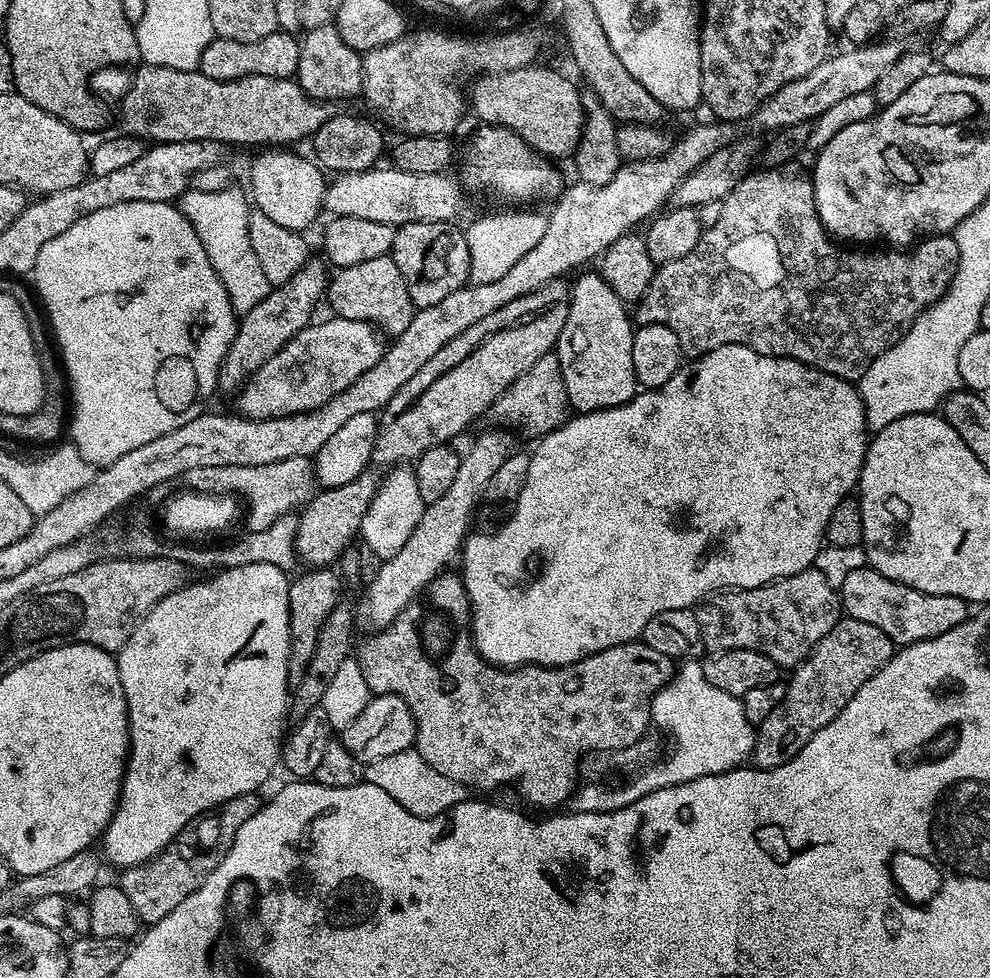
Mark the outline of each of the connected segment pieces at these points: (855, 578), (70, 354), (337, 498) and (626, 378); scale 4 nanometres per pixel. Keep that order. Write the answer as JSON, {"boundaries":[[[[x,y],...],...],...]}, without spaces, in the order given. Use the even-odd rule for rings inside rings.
{"boundaries":[[[[867,566],[855,568],[846,582],[839,584],[838,591],[840,606],[847,619],[878,626],[878,630],[889,636],[896,646],[938,638],[938,634],[946,634],[946,630],[962,626],[970,615],[970,605],[962,598],[954,598],[950,594],[922,594],[922,590],[902,586],[902,582],[894,582]]],[[[118,202],[118,206],[106,206],[106,210],[98,210],[94,214],[86,214],[86,218],[78,218],[78,222],[70,226],[70,230],[65,230],[63,234],[58,234],[58,238],[53,238],[51,242],[46,242],[46,246],[42,246],[38,262],[33,266],[30,276],[31,279],[36,279],[35,295],[46,316],[52,319],[52,332],[64,351],[62,364],[70,381],[70,400],[71,403],[72,400],[76,403],[76,413],[73,416],[71,413],[70,416],[70,440],[93,466],[113,464],[115,460],[122,458],[122,454],[130,454],[130,450],[146,446],[146,442],[154,442],[154,438],[162,438],[170,434],[170,430],[178,430],[178,426],[186,426],[186,422],[201,416],[207,409],[204,407],[207,406],[208,399],[217,395],[216,379],[226,358],[226,350],[230,350],[230,342],[234,342],[238,314],[232,308],[226,286],[222,286],[218,274],[214,274],[210,258],[206,258],[206,250],[202,250],[202,242],[198,234],[194,234],[194,226],[190,226],[175,203]]],[[[375,467],[364,469],[358,478],[346,482],[346,486],[324,488],[317,491],[299,513],[296,526],[296,551],[305,565],[326,568],[335,565],[345,552],[353,547],[352,539],[360,536],[362,520],[372,501],[372,493],[378,487]]],[[[585,271],[585,276],[575,277],[576,285],[572,288],[572,296],[567,297],[568,313],[566,326],[562,326],[562,334],[554,349],[558,362],[562,366],[562,382],[566,382],[566,394],[569,405],[577,413],[597,412],[614,406],[622,406],[636,396],[638,385],[634,374],[632,347],[634,346],[634,320],[624,301],[605,285],[604,279],[595,271]]]]}

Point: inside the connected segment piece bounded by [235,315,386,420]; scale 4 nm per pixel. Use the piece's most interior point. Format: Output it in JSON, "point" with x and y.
{"point":[321,360]}

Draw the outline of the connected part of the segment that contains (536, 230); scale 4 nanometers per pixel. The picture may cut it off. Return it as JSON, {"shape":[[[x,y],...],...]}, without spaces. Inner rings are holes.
{"shape":[[[496,212],[493,216],[480,216],[469,228],[463,229],[466,246],[470,246],[470,280],[474,284],[495,282],[509,273],[510,268],[546,234],[548,217],[540,212]]]}

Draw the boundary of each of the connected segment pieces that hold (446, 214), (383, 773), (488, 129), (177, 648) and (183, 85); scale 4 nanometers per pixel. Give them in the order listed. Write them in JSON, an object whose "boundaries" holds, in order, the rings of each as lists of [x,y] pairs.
{"boundaries":[[[[377,166],[361,172],[341,172],[324,189],[323,211],[329,217],[366,218],[399,228],[410,222],[453,221],[464,206],[461,181],[449,173],[411,174],[394,166]]],[[[415,750],[402,754],[390,754],[390,758],[378,758],[374,762],[365,764],[364,779],[367,783],[378,786],[390,794],[403,808],[410,810],[415,816],[437,816],[453,808],[460,800],[465,799],[466,789],[463,784],[446,778],[446,774],[438,774],[434,766],[422,758]]],[[[481,123],[479,127],[476,137],[462,148],[464,165],[458,176],[465,187],[477,185],[480,188],[490,188],[510,200],[528,200],[538,196],[555,198],[560,195],[562,183],[556,173],[555,163],[549,162],[525,144],[518,134],[514,134],[514,130],[504,128],[501,124]]],[[[254,562],[246,566],[234,566],[217,571],[209,580],[189,582],[177,592],[172,592],[162,602],[155,604],[134,630],[130,642],[116,656],[118,674],[122,678],[122,690],[128,703],[128,762],[124,769],[124,784],[120,787],[120,803],[102,837],[102,856],[105,861],[117,864],[117,869],[132,868],[136,864],[154,858],[192,820],[205,812],[211,812],[230,798],[247,792],[256,792],[268,780],[282,760],[282,741],[286,736],[284,719],[290,716],[290,685],[288,683],[288,659],[290,658],[290,610],[288,586],[290,576],[278,566],[266,562]]],[[[153,64],[141,69],[124,96],[120,120],[125,133],[148,142],[217,140],[229,146],[292,146],[295,140],[311,138],[330,115],[327,103],[309,98],[292,78],[247,76],[241,80],[215,80],[198,70],[170,70]]]]}

